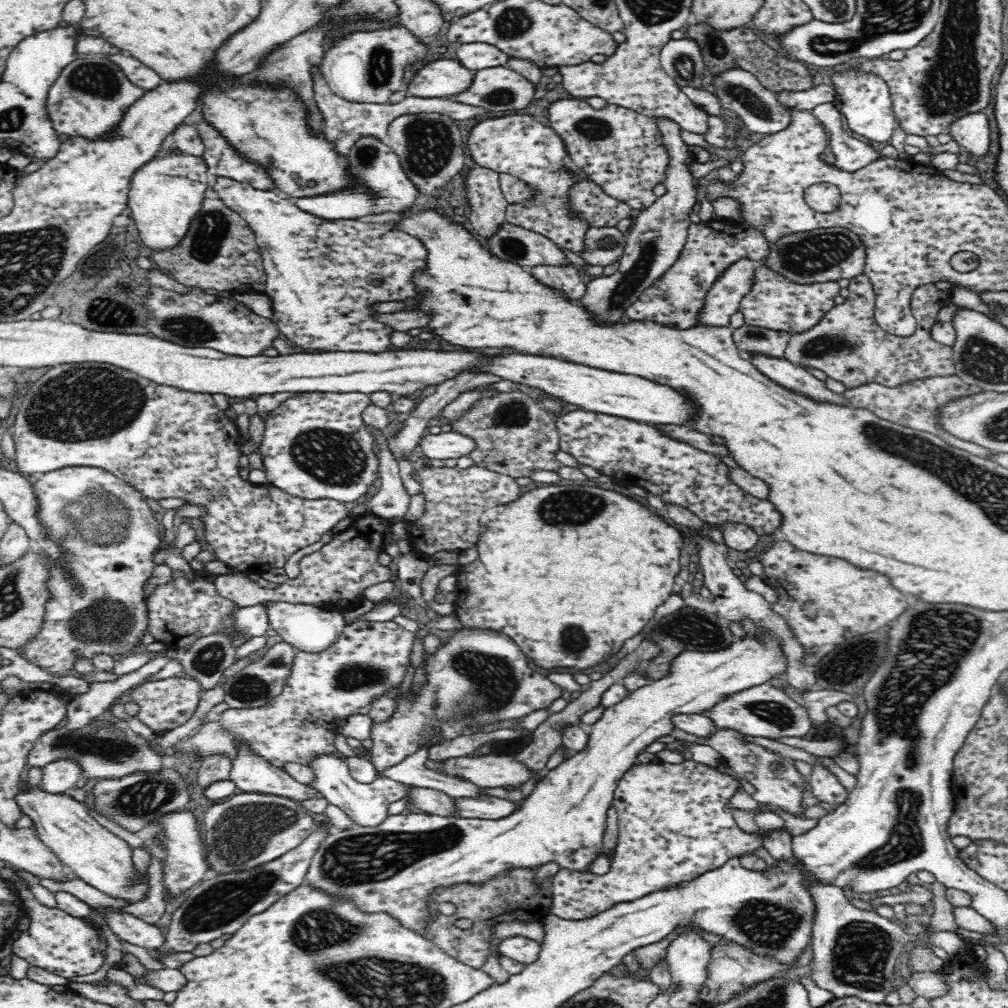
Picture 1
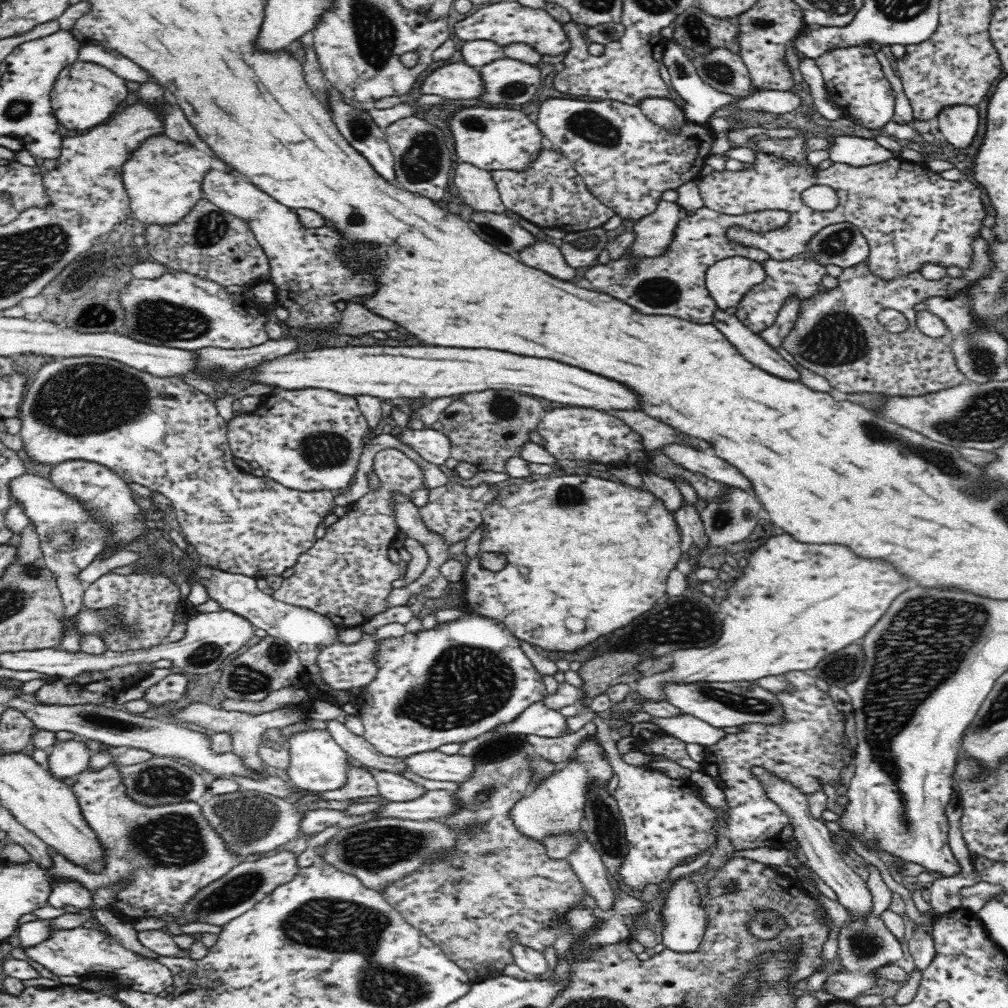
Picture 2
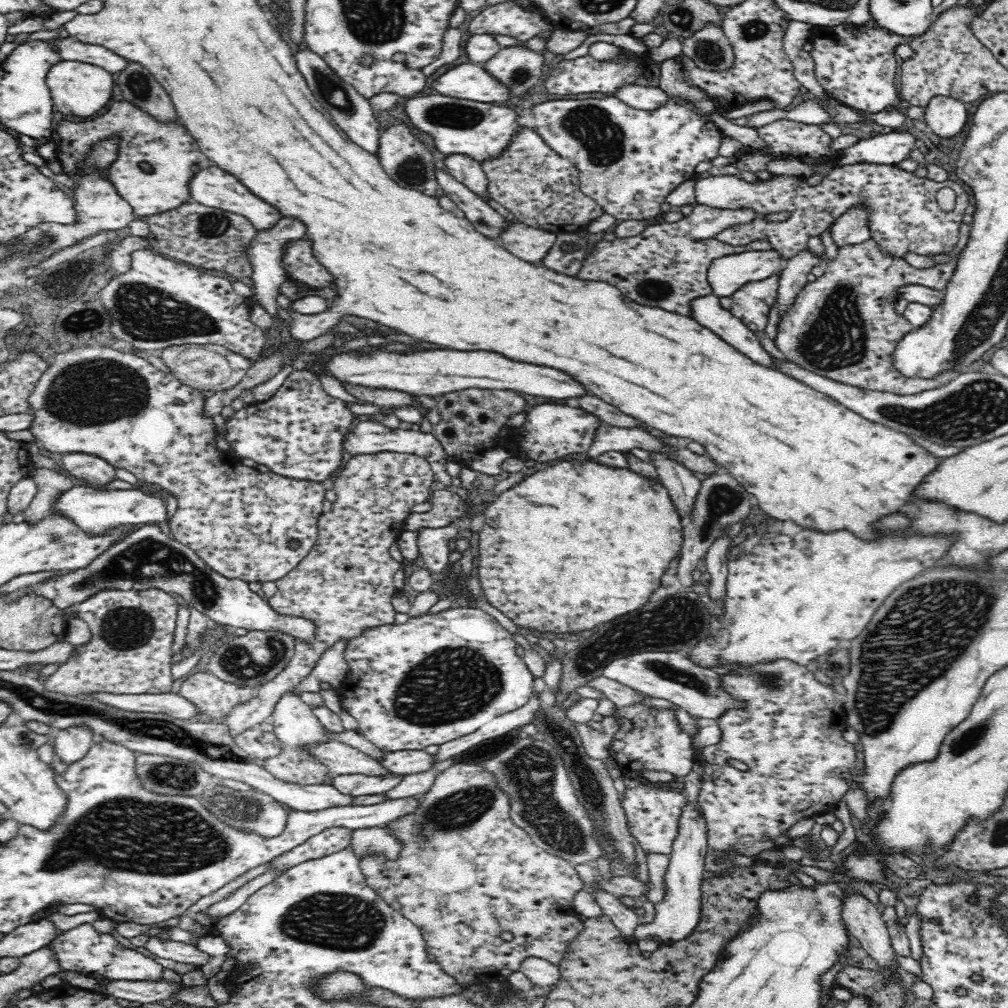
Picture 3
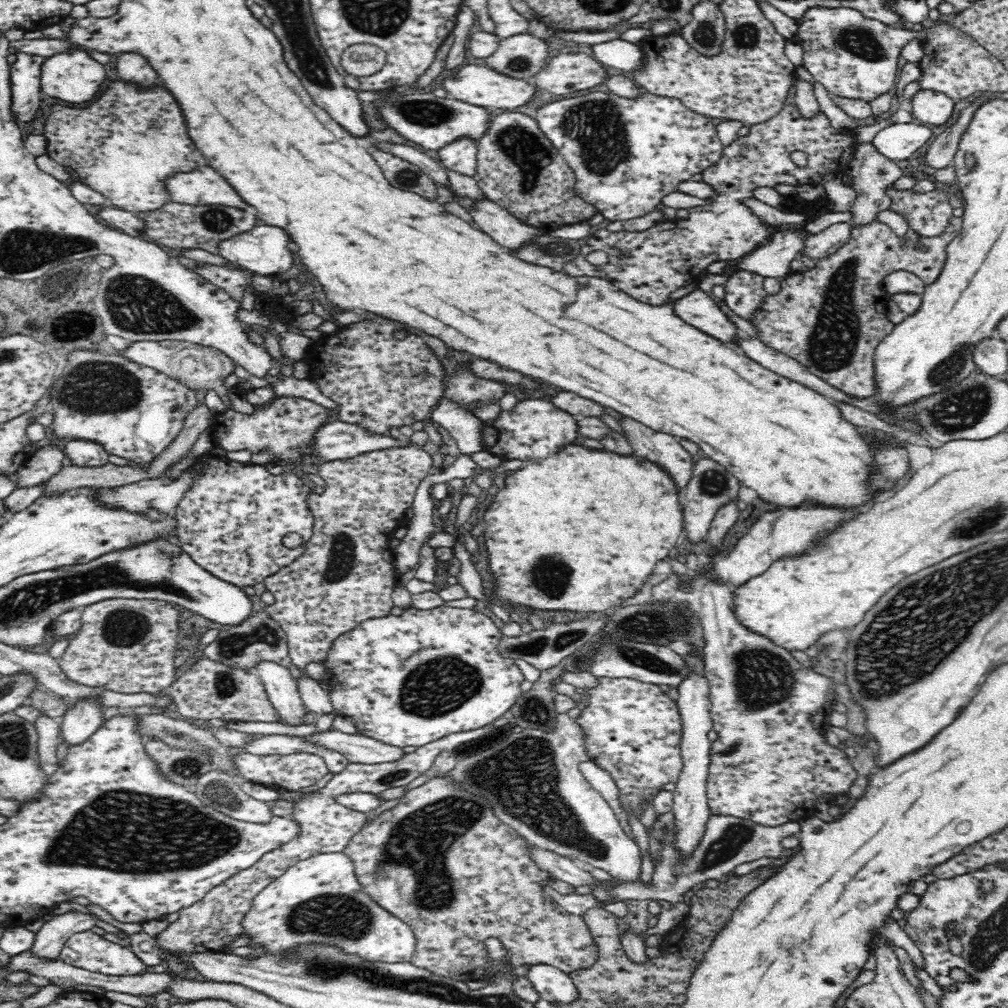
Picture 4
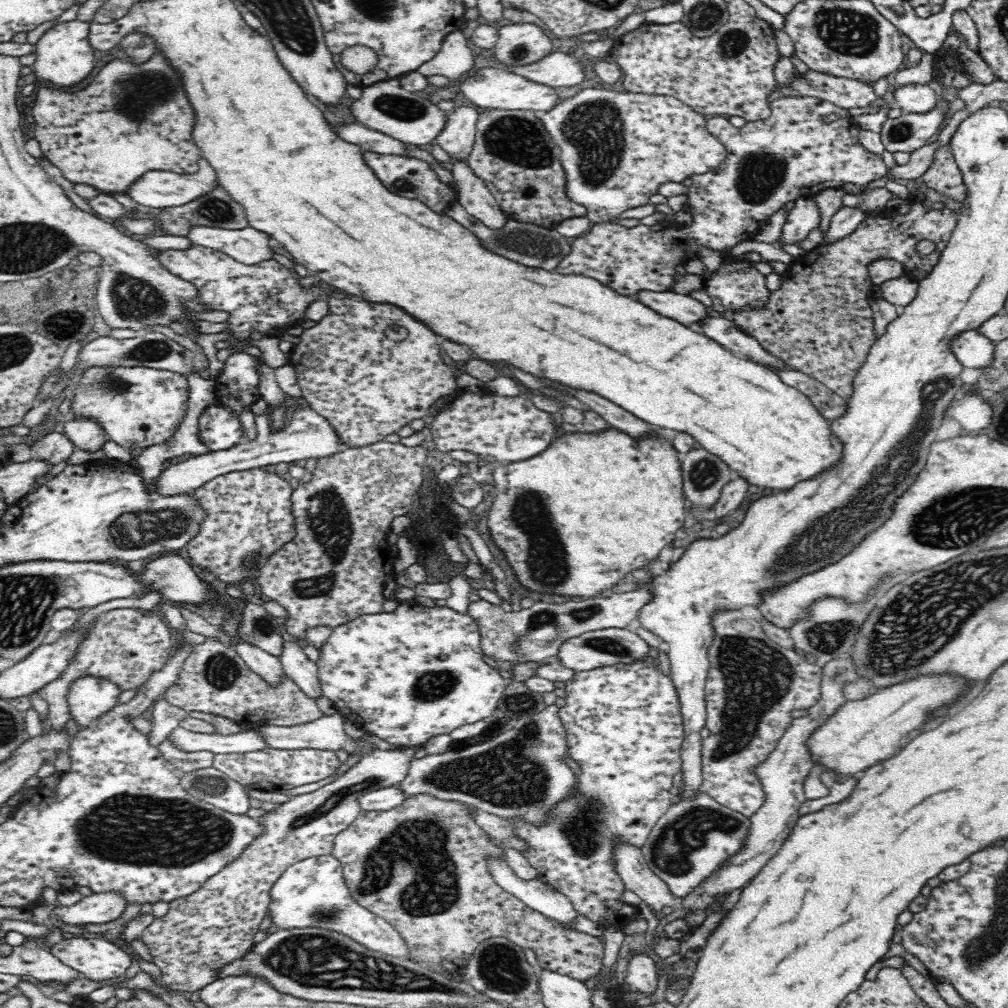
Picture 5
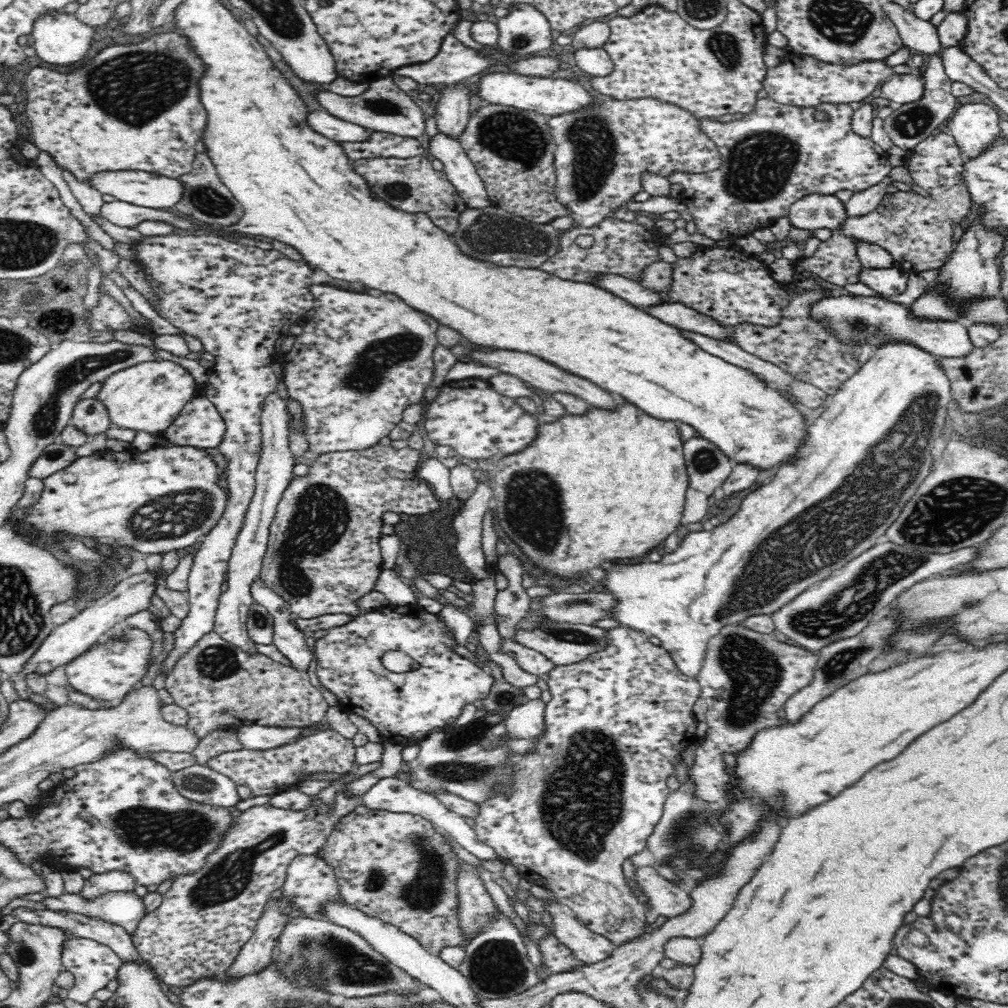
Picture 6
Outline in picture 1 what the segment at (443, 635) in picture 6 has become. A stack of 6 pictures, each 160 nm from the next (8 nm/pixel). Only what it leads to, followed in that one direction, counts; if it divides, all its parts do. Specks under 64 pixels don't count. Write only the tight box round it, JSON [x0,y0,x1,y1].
[368,627,562,776]

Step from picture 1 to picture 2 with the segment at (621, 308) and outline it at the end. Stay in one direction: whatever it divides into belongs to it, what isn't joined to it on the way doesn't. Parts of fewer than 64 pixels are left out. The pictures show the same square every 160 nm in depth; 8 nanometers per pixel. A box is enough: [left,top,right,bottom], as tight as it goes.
[631,96,686,256]

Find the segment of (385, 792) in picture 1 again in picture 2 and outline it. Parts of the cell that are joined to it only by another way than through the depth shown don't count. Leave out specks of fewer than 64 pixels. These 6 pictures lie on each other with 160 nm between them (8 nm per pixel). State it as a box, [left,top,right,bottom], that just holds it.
[284,727,350,792]

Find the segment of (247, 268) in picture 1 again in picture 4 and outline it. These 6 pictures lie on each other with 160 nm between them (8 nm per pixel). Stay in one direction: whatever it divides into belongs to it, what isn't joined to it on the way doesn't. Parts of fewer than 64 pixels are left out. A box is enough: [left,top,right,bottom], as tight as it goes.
[142,202,257,254]

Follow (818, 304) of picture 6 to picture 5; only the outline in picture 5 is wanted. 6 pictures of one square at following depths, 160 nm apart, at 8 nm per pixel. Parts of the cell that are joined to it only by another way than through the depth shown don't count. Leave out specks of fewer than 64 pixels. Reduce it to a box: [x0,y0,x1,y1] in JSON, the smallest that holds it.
[948,330,993,369]

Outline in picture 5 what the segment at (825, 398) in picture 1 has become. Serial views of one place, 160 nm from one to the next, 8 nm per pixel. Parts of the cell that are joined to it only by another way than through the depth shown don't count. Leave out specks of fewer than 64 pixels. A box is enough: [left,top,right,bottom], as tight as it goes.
[630,290,708,326]

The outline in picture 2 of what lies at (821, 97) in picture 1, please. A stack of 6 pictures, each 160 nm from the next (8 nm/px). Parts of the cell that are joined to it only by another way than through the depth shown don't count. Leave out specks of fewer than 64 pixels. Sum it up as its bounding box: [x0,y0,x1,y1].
[735,90,800,114]

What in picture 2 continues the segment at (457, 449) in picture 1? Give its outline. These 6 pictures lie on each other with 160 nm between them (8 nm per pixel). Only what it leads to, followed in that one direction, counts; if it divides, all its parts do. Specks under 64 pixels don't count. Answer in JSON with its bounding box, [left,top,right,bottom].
[394,428,450,466]

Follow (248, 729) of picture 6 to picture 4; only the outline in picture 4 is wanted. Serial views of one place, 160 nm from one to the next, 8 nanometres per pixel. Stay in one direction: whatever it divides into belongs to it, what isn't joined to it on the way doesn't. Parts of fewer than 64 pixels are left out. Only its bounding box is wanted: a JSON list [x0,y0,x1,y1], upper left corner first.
[302,727,404,764]

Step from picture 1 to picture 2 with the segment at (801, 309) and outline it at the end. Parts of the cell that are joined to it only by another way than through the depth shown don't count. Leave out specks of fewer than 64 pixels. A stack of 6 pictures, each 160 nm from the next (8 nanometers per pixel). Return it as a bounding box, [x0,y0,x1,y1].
[734,252,827,333]

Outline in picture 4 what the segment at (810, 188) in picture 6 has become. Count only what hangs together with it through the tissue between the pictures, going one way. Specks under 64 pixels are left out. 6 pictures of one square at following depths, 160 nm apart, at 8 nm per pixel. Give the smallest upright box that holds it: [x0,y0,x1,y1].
[564,103,860,306]

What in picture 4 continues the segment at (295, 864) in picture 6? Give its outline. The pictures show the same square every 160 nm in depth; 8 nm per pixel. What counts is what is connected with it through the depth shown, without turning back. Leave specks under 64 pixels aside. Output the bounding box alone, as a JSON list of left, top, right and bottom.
[243,852,416,963]

